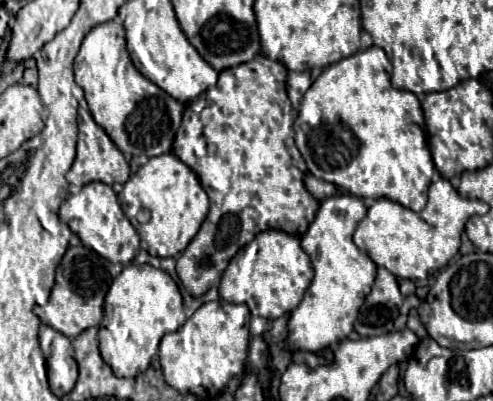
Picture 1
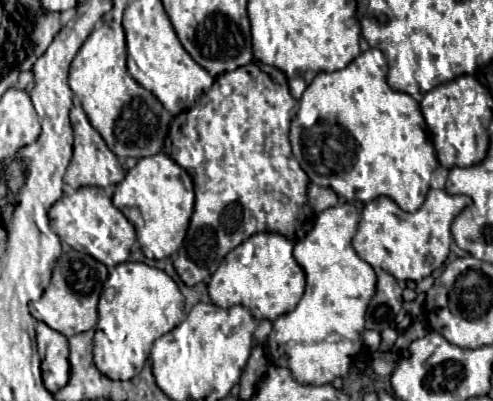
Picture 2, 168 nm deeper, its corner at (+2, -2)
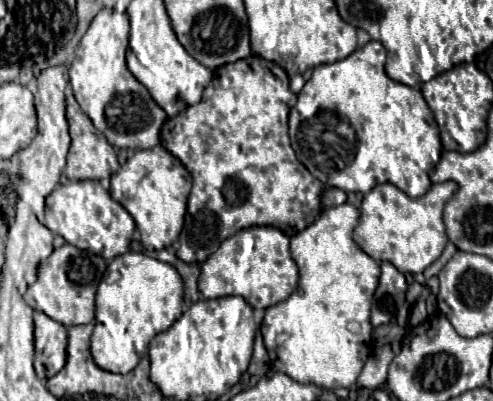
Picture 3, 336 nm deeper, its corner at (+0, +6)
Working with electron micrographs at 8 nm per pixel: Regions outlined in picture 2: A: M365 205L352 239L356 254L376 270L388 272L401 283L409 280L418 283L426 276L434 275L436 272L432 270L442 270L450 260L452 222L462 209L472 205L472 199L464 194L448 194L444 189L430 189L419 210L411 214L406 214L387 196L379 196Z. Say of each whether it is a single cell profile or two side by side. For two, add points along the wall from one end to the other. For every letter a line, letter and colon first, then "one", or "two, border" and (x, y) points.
A: one

